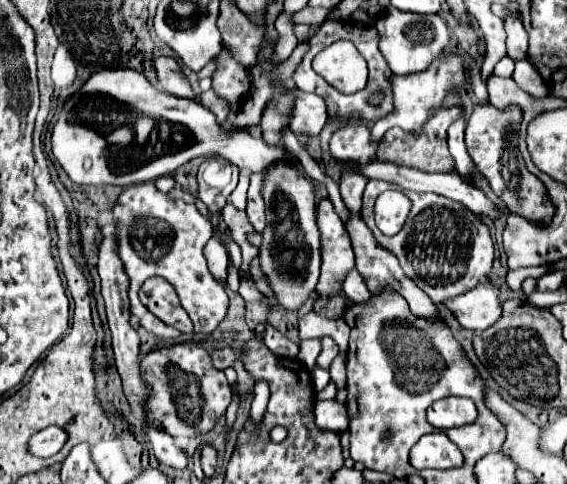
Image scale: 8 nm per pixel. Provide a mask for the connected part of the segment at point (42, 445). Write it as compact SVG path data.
M47 427L29 439L29 451L35 457L47 459L47 457L53 457L65 445L65 441L67 441L67 433L63 429Z

